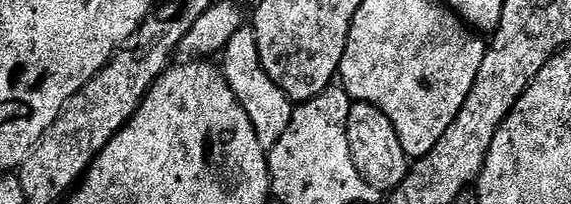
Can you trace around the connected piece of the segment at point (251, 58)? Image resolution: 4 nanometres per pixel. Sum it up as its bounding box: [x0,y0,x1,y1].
[222,26,295,150]

